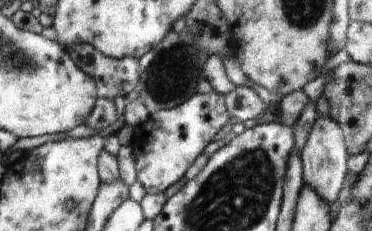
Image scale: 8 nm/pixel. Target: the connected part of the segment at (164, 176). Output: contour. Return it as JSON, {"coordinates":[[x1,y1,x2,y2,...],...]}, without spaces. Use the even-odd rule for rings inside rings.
{"coordinates":[[214,90,195,94,174,109,149,114,148,119,135,128,129,144,135,156,137,186,148,194,156,194,182,180,184,172,204,152,208,142,228,122,228,118,230,111,224,106,224,95]]}

